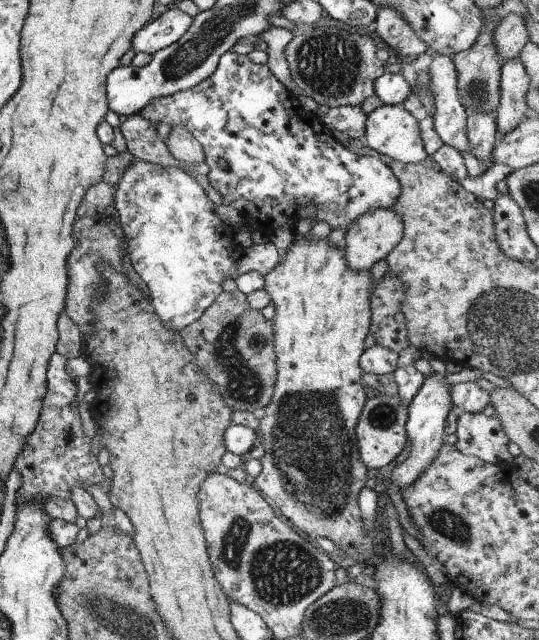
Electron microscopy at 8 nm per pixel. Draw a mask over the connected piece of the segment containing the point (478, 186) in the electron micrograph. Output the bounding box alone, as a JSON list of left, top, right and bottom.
[458,164,514,201]

